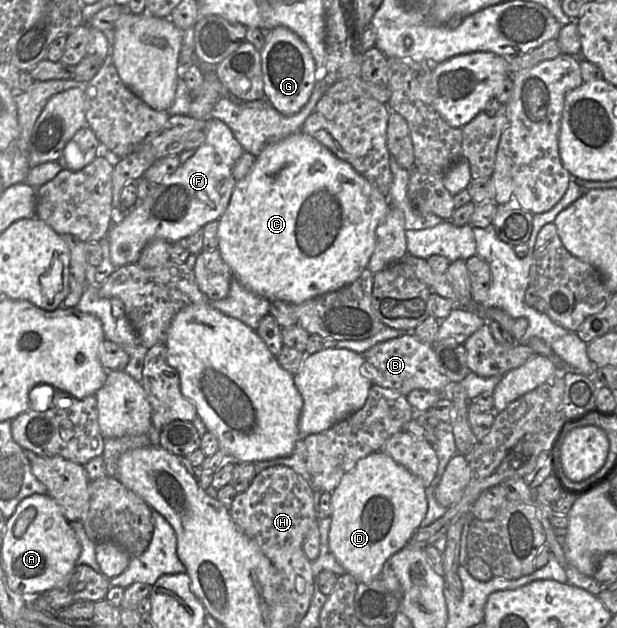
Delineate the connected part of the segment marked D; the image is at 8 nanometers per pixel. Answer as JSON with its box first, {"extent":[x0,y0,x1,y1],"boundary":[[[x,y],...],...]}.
{"extent":[329,450,427,583],"boundary":[[[384,450],[362,457],[353,469],[343,475],[339,485],[332,491],[329,547],[345,572],[353,576],[358,583],[370,583],[379,578],[386,561],[408,544],[427,514],[426,488],[420,477]]]}

